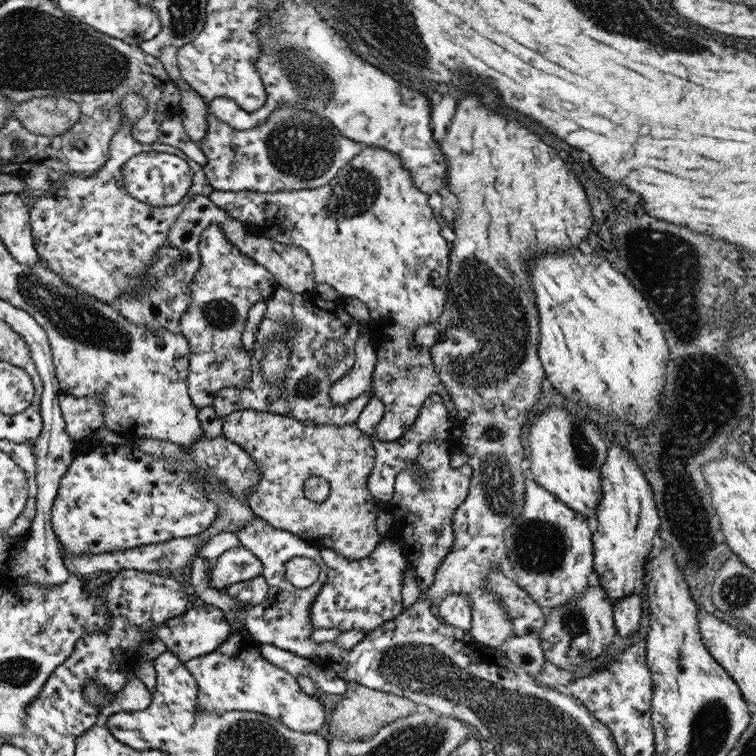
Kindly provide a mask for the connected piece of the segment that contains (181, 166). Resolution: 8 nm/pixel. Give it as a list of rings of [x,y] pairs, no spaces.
[[[146,150],[123,164],[119,177],[122,178],[126,194],[150,206],[161,208],[180,203],[186,197],[194,176],[195,172],[182,157],[159,150]]]

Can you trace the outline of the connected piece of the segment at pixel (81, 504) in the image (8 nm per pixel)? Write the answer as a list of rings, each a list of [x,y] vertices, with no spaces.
[[[222,434],[216,438],[203,437],[201,440],[196,440],[190,445],[182,444],[182,446],[185,448],[185,454],[180,459],[156,459],[156,457],[150,457],[150,454],[134,450],[132,446],[129,447],[126,443],[120,445],[109,444],[104,448],[99,446],[98,448],[83,450],[83,452],[77,454],[72,464],[70,464],[64,473],[64,476],[60,479],[58,492],[51,508],[51,523],[59,544],[64,544],[65,550],[69,550],[71,554],[104,554],[106,552],[122,552],[123,550],[142,545],[163,543],[166,540],[172,540],[172,538],[184,538],[184,536],[200,534],[208,529],[210,525],[213,525],[213,520],[217,517],[218,512],[217,503],[209,500],[206,491],[203,490],[204,478],[210,477],[208,472],[214,474],[216,476],[216,483],[224,485],[231,495],[247,502],[247,496],[253,493],[255,486],[258,484],[259,470],[257,470],[254,459],[241,446],[238,446],[236,442],[232,442]]]

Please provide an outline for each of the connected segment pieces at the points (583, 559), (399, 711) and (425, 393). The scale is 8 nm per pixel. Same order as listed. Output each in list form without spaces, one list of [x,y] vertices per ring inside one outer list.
[[[525,479],[524,498],[521,514],[504,535],[507,564],[514,581],[549,612],[584,594],[593,582],[593,534],[588,529],[588,518],[560,502],[535,479]]]
[[[350,682],[346,692],[337,698],[337,703],[332,710],[332,720],[330,720],[328,731],[334,738],[346,742],[364,741],[377,734],[382,726],[394,722],[394,719],[416,713],[419,709],[420,707],[414,701]]]
[[[367,146],[345,164],[333,180],[316,189],[282,190],[274,194],[214,189],[209,190],[207,195],[214,205],[228,213],[228,217],[244,225],[265,226],[258,236],[302,249],[312,261],[316,284],[326,282],[342,299],[351,296],[366,304],[371,315],[367,328],[377,352],[372,389],[385,405],[383,415],[375,426],[375,439],[397,441],[417,421],[420,409],[425,406],[430,394],[440,395],[447,408],[447,418],[456,420],[455,404],[434,368],[430,348],[415,342],[420,326],[436,324],[444,311],[451,244],[440,235],[440,224],[428,204],[429,195],[413,185],[410,172],[402,166],[397,154],[377,146]]]

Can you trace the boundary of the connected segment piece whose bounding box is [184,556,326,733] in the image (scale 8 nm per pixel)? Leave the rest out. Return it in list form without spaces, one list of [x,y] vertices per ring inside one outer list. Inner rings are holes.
[[[196,556],[191,561],[191,583],[198,601],[210,604],[223,612],[223,618],[229,622],[231,633],[221,644],[206,656],[184,662],[186,670],[194,676],[198,686],[199,711],[223,713],[241,710],[260,713],[291,730],[304,733],[317,733],[326,722],[324,706],[316,696],[308,695],[300,689],[297,679],[288,672],[273,666],[262,658],[260,643],[250,638],[244,630],[244,623],[238,618],[239,610],[245,606],[243,602],[232,598],[226,589],[215,589],[209,581],[209,570],[216,560]]]

